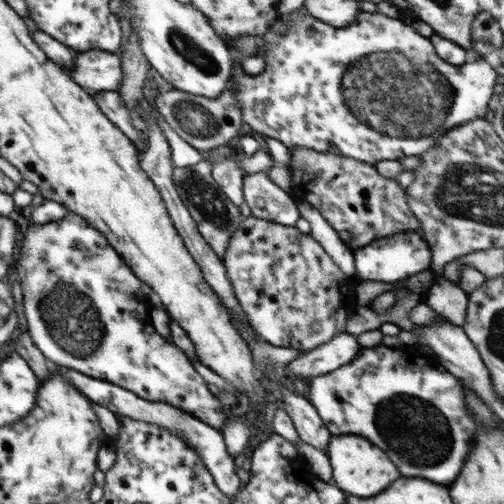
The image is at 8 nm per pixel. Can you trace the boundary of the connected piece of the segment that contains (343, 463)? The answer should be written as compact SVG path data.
M354 434L331 435L327 454L332 465L332 482L340 490L360 498L370 498L386 490L386 486L390 486L400 476L396 466L378 446Z

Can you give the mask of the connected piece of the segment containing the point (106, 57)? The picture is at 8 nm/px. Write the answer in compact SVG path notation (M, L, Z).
M100 49L75 51L73 67L66 71L87 91L116 91L123 77L120 55Z

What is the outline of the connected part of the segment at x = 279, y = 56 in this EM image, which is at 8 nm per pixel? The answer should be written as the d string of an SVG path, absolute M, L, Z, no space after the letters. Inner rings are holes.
M360 11L351 23L343 27L326 24L314 18L312 15L300 17L287 27L278 20L264 36L258 38L242 38L242 40L236 39L230 45L230 50L235 50L237 54L235 82L231 83L230 92L232 92L232 85L238 87L237 100L241 101L242 118L245 119L246 124L252 130L260 135L276 138L276 140L282 142L287 148L291 148L291 146L305 146L306 148L326 153L332 151L340 156L346 156L358 162L368 162L370 164L376 164L385 160L399 161L404 156L420 156L428 149L431 149L438 142L438 139L442 138L448 131L456 129L464 123L484 117L488 110L488 104L492 102L492 94L499 90L499 83L501 82L492 64L485 59L467 60L460 66L450 64L436 54L434 45L429 38L421 36L416 29L410 27L410 25L407 25L400 19L390 18L379 12ZM258 45L265 52L263 54L265 62L264 70L258 75L245 73L241 66L241 60L246 55L256 55L258 53ZM330 144L334 144L337 151L331 150Z

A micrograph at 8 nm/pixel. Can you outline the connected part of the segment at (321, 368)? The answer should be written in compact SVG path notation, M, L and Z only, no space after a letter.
M344 331L342 334L336 334L330 342L301 352L294 361L288 364L288 368L298 378L322 376L354 361L360 348L356 337Z

